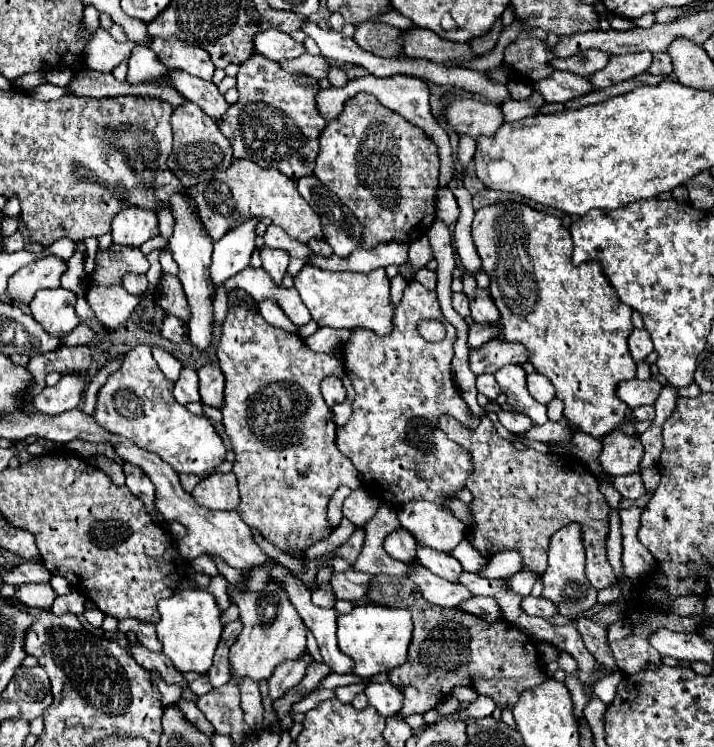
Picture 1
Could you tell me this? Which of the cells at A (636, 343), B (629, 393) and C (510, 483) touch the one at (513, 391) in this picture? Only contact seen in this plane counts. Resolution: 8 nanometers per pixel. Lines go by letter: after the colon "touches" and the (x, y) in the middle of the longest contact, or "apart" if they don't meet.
A: apart
B: apart
C: apart

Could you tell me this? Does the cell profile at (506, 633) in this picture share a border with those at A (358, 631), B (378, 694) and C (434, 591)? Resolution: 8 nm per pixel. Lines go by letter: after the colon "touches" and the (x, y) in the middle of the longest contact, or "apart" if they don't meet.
A: touches (411, 631)
B: touches (401, 692)
C: touches (426, 598)

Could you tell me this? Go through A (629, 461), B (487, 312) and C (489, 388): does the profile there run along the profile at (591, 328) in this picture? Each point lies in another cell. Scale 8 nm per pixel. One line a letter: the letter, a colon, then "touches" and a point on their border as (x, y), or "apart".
A: touches (609, 433)
B: touches (495, 306)
C: apart

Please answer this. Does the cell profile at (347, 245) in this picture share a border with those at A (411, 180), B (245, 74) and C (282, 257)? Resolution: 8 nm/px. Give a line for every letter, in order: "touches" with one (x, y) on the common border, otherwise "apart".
A: touches (341, 202)
B: touches (303, 176)
C: apart

